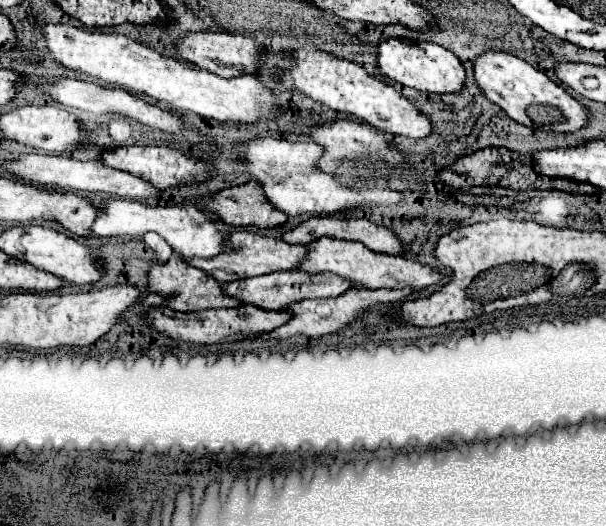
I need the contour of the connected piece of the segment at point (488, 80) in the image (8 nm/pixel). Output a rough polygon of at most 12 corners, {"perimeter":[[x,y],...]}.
{"perimeter":[[489,51],[473,69],[481,91],[533,127],[527,107],[563,111],[561,133],[587,127],[589,111],[543,71]]}

